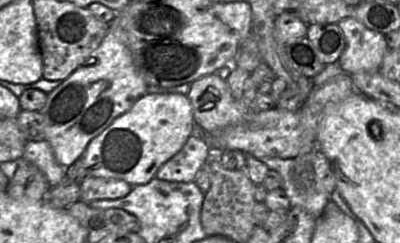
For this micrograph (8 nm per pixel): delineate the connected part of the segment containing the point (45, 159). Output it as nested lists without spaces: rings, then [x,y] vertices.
[[[45,140],[27,141],[21,158],[37,166],[50,187],[61,184],[65,179],[65,168],[56,161],[51,146]]]

